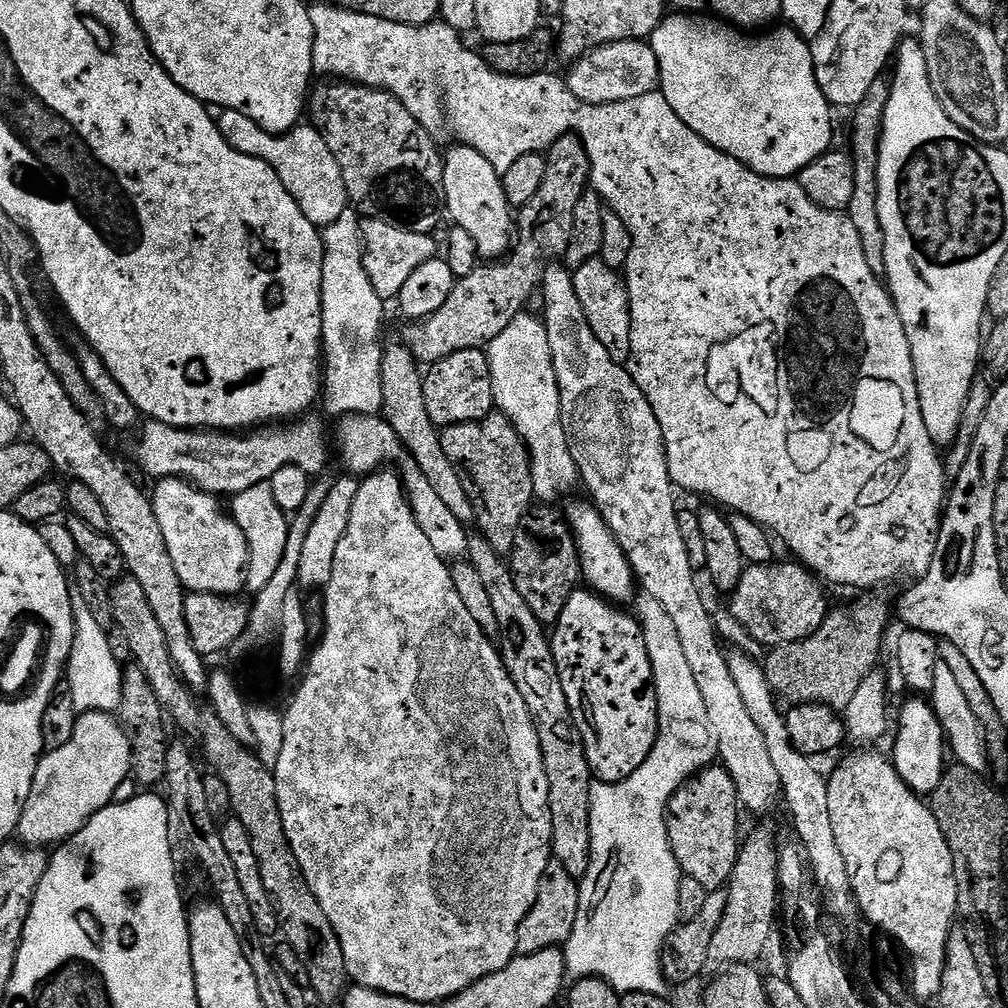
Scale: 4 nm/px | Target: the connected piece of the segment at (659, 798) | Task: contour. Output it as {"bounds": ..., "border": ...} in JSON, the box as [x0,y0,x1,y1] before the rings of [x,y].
{"bounds":[562,594,720,996],"border":[[[644,594],[639,600],[634,612],[644,629],[646,650],[652,663],[652,685],[656,688],[660,733],[656,736],[646,762],[642,762],[642,766],[638,766],[638,770],[634,770],[630,778],[618,784],[596,782],[592,785],[590,870],[579,881],[578,918],[562,951],[569,977],[597,976],[621,994],[649,992],[663,996],[669,991],[667,988],[670,988],[670,984],[664,975],[662,954],[669,936],[682,920],[678,906],[678,886],[682,873],[668,837],[668,803],[672,800],[672,795],[700,769],[715,765],[720,751],[714,722],[710,722],[710,714],[706,714],[702,690],[698,690],[698,682],[694,682],[694,674],[686,662],[686,653],[682,650],[682,642],[678,642],[678,630],[674,630],[674,621],[670,619],[670,614],[666,614],[658,598]]]}

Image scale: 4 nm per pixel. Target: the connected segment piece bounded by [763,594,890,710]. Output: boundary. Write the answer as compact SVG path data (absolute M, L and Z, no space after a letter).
M864 594L853 608L845 612L829 611L824 619L823 626L813 636L807 636L793 644L782 644L771 649L768 660L763 661L764 672L768 675L768 681L777 697L784 696L793 705L825 704L835 710L843 710L848 707L850 698L854 698L854 692L858 686L877 667L876 655L884 644L884 631L888 628L888 612L890 616L890 600L880 594Z

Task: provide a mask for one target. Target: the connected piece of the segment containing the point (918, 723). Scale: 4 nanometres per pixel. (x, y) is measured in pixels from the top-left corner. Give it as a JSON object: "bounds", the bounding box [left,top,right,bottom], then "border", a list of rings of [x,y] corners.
{"bounds":[890,698,946,798],"border":[[[924,698],[912,699],[916,700],[908,700],[900,708],[900,729],[896,732],[896,745],[890,751],[890,759],[902,782],[906,782],[917,796],[928,798],[934,790],[938,790],[938,782],[942,782],[944,777],[946,737],[931,703]]]}

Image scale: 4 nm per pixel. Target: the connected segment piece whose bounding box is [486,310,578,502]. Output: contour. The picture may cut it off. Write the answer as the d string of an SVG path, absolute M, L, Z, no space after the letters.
M525 310L487 345L495 407L508 417L528 447L528 459L532 462L532 491L540 502L556 502L575 484L578 484L576 463L566 442L564 427L560 421L560 395L554 374L554 358L550 354L550 342L543 319L531 316Z

